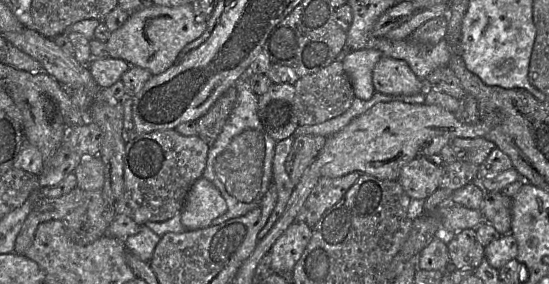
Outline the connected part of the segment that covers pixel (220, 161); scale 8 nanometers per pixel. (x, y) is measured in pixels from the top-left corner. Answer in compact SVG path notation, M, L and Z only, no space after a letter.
M245 72L234 84L237 90L235 106L221 133L209 148L202 177L215 185L227 204L226 212L215 218L211 226L243 216L254 209L273 181L278 198L266 224L258 233L258 242L266 236L280 218L295 187L285 169L285 162L295 137L292 135L277 142L264 130L257 114L258 96L250 86L249 75Z

